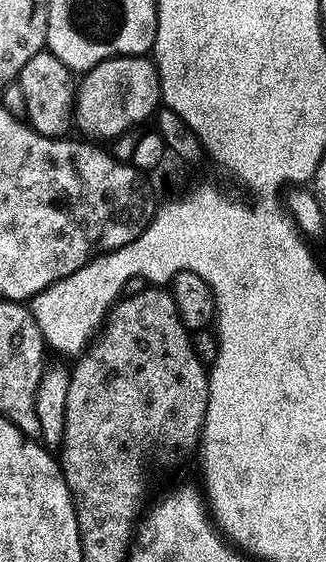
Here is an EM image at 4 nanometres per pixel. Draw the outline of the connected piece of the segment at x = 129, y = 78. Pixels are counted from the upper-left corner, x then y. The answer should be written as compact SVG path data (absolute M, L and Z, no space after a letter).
M150 57L110 58L101 64L97 64L92 70L88 70L82 75L77 86L74 117L78 126L80 124L85 133L92 134L92 136L87 135L92 139L103 140L99 138L107 138L106 140L114 140L129 129L142 127L142 122L147 117L150 119L160 109L160 106L159 69L156 68Z

